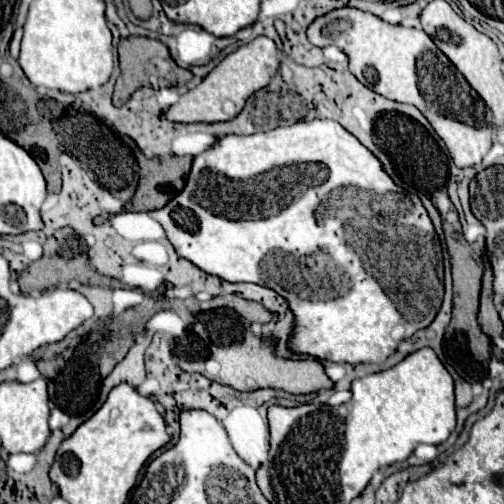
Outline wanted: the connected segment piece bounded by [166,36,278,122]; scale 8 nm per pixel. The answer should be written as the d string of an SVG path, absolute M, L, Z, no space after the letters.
M258 36L256 40L240 46L230 52L202 82L190 88L174 106L168 110L168 120L172 122L224 122L238 116L244 108L248 96L256 90L268 86L272 74L278 70L278 50L274 42L266 36Z

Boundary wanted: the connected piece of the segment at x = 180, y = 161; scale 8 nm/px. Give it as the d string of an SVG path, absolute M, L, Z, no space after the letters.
M139 152L136 160L139 165L138 188L134 198L125 204L127 211L152 211L162 208L172 196L176 196L184 188L184 177L189 174L193 157L148 159Z

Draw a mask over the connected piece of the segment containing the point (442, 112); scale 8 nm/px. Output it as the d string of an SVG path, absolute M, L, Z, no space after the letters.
M344 6L316 18L306 34L314 46L338 46L350 60L350 72L376 94L416 106L444 140L458 168L480 166L492 146L492 130L486 126L486 104L424 30L380 22L370 12Z

